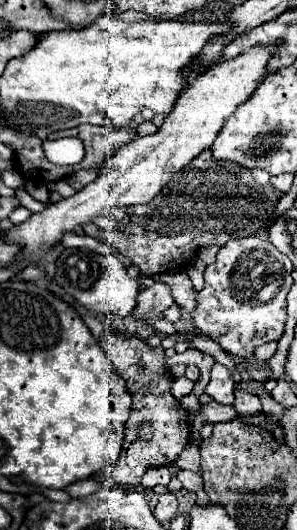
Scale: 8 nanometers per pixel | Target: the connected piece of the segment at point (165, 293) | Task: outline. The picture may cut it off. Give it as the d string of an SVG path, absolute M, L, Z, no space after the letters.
M154 282L150 288L140 292L138 304L134 308L134 316L138 320L144 320L146 324L150 324L154 330L158 330L166 336L172 336L172 334L176 334L174 324L162 318L162 312L166 308L170 308L172 304L174 304L172 288L164 282Z

